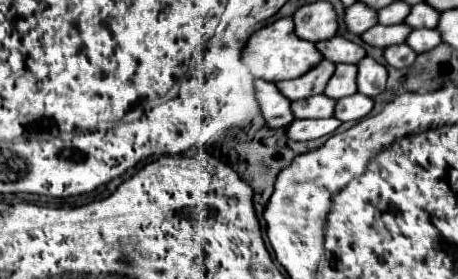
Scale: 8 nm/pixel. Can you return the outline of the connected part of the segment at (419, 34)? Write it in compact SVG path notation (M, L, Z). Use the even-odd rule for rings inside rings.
M421 28L421 30L413 30L409 36L407 36L407 46L411 46L411 50L415 50L417 54L421 52L427 52L431 48L435 48L437 44L441 44L441 36L437 30L427 30L427 28Z

